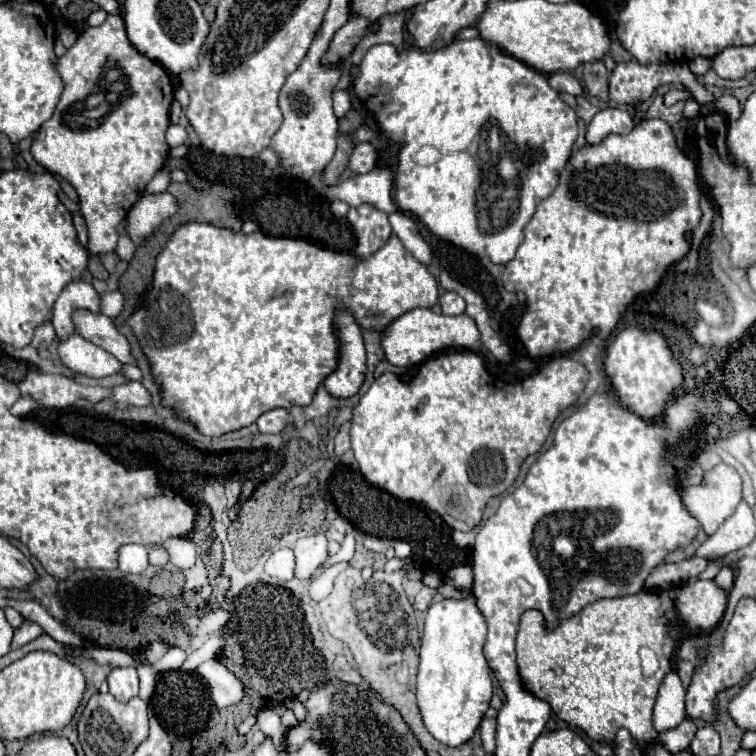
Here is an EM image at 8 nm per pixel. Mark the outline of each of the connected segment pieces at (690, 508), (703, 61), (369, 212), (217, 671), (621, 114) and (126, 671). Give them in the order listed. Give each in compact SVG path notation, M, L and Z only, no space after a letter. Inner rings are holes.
M717 464L715 468L711 468L709 472L703 474L701 484L695 490L681 490L681 500L683 506L687 508L687 512L699 520L701 528L705 530L707 536L715 534L717 528L735 512L737 504L741 502L743 492L741 492L741 476L737 474L735 468L727 466L727 464Z
M697 56L689 62L689 70L695 74L695 76L703 76L707 70L711 68L711 60L709 58L703 58L703 56Z
M371 204L351 208L347 218L357 236L357 246L353 252L357 260L367 260L391 236L391 224L385 212L377 212L377 208L373 208Z
M207 660L195 668L195 674L209 686L213 704L219 708L227 708L237 704L243 696L243 684L233 676L219 660Z
M605 108L599 110L589 128L587 128L587 142L599 144L609 134L629 134L633 130L633 116L621 108Z
M115 668L109 672L107 682L109 682L109 692L119 702L127 702L135 698L139 692L139 678L135 668Z

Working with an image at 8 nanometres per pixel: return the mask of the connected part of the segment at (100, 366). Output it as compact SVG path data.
M71 334L65 340L57 342L57 356L69 370L97 378L115 374L123 366L113 354L77 334Z

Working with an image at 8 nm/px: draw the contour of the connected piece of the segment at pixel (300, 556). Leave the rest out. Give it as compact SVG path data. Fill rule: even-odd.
M317 532L307 538L307 542L297 542L295 546L295 558L297 558L297 568L295 576L297 578L311 578L321 562L327 558L327 536L323 532Z

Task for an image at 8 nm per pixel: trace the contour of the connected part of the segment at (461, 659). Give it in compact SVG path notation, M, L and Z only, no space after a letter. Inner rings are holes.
M467 590L467 598L443 598L429 606L421 638L417 702L427 730L437 740L443 740L443 744L465 744L489 708L493 690L489 666L483 656L485 638L487 622L477 608L473 590Z

